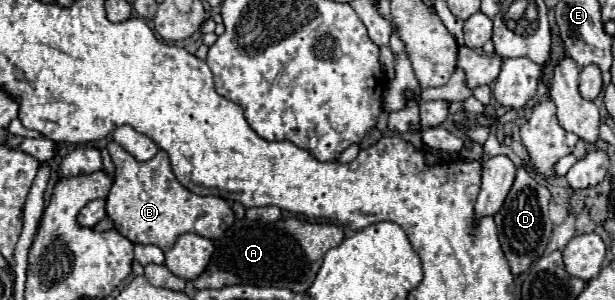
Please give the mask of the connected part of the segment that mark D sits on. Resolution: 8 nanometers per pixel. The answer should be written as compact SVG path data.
M520 168L514 180L512 190L508 192L502 210L494 216L502 252L510 264L510 270L514 276L522 274L528 270L528 266L538 260L548 244L548 238L552 234L552 222L548 218L548 202L550 202L550 192L546 186L538 184L526 168Z

